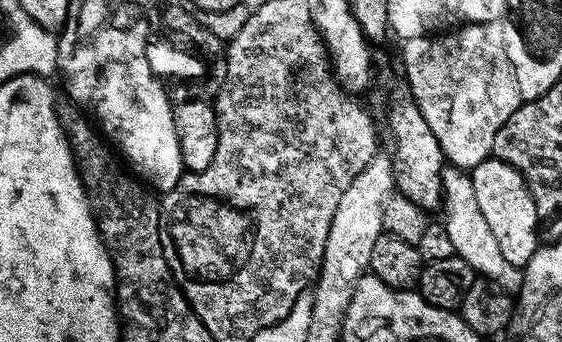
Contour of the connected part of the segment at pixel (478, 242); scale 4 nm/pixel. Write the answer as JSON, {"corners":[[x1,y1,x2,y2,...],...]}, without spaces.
{"corners":[[445,168,442,178,442,209,448,212,442,217,446,231,450,231,450,240,454,243,457,257,466,259,470,267,483,280,492,282,498,289,503,289,509,295,519,294,524,282,524,270,521,266,510,263,502,255,494,235,490,231,490,223,486,223,486,215,478,211,478,199,474,199,472,178,463,169]]}

